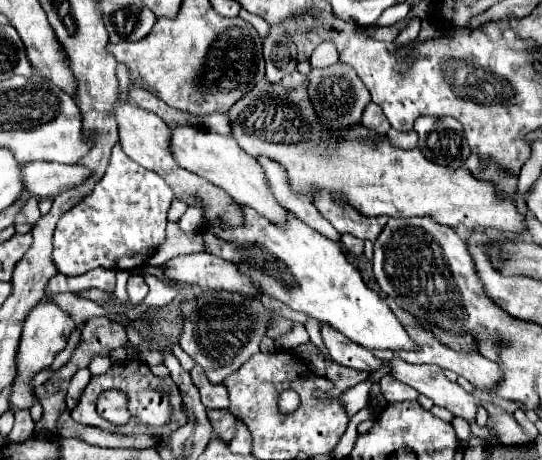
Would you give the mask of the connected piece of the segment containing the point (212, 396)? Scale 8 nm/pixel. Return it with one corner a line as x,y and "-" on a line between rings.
195,364
191,368
191,378
193,384
197,386
197,390
201,392
201,402
205,408
229,408
229,394
227,388
223,384
209,384
203,368
199,364

